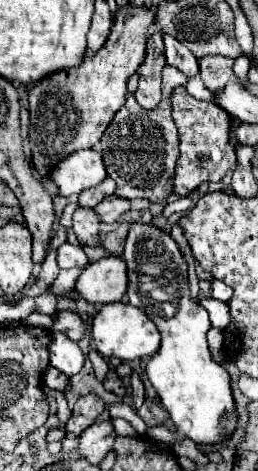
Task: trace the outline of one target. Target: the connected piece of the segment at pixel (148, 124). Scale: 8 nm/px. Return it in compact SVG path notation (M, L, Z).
M166 65L164 67L164 79L162 79L162 101L156 109L146 111L142 109L132 97L126 99L126 105L114 115L114 121L108 125L106 133L102 135L102 159L106 165L108 177L116 181L116 195L128 201L134 199L148 199L150 203L162 203L170 193L172 193L172 175L174 175L174 165L178 159L178 131L176 125L170 117L170 93L174 87L186 85L186 75L180 73L178 69Z

